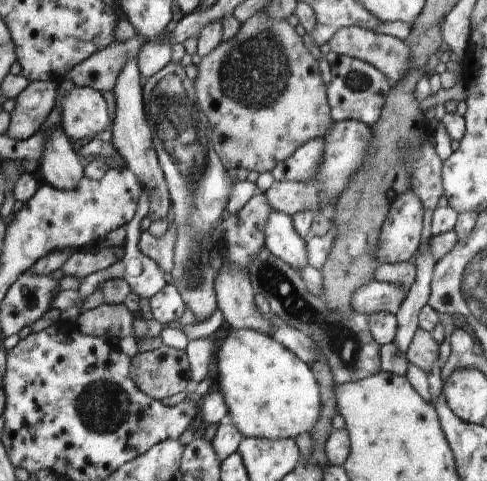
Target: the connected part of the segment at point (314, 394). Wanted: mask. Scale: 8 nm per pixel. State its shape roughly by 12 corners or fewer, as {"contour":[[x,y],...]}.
{"contour":[[231,329],[214,362],[243,438],[317,428],[316,372],[271,335]]}

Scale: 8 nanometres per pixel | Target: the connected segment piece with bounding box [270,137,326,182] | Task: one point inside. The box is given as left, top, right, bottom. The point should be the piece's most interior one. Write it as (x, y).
(305, 164)

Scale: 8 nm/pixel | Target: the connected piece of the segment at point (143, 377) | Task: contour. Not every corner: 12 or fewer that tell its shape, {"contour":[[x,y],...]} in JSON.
{"contour":[[185,350],[133,357],[138,390],[162,401],[190,388]]}

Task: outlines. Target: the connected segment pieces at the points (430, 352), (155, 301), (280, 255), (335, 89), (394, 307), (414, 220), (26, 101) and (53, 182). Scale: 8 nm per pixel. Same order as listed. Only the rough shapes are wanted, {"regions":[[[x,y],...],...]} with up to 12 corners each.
{"regions":[[[419,329],[405,354],[430,374],[441,358],[432,333]],[[167,283],[150,298],[154,320],[167,327],[182,318],[186,306]],[[270,214],[266,249],[293,270],[309,264],[294,220]],[[328,52],[333,122],[373,128],[392,83],[368,62]],[[370,282],[353,295],[352,310],[395,316],[406,290]],[[422,200],[392,208],[379,263],[406,263],[420,244]],[[59,83],[22,90],[5,133],[27,140],[53,110]],[[50,130],[39,162],[44,182],[74,190],[84,167],[65,133]]]}

